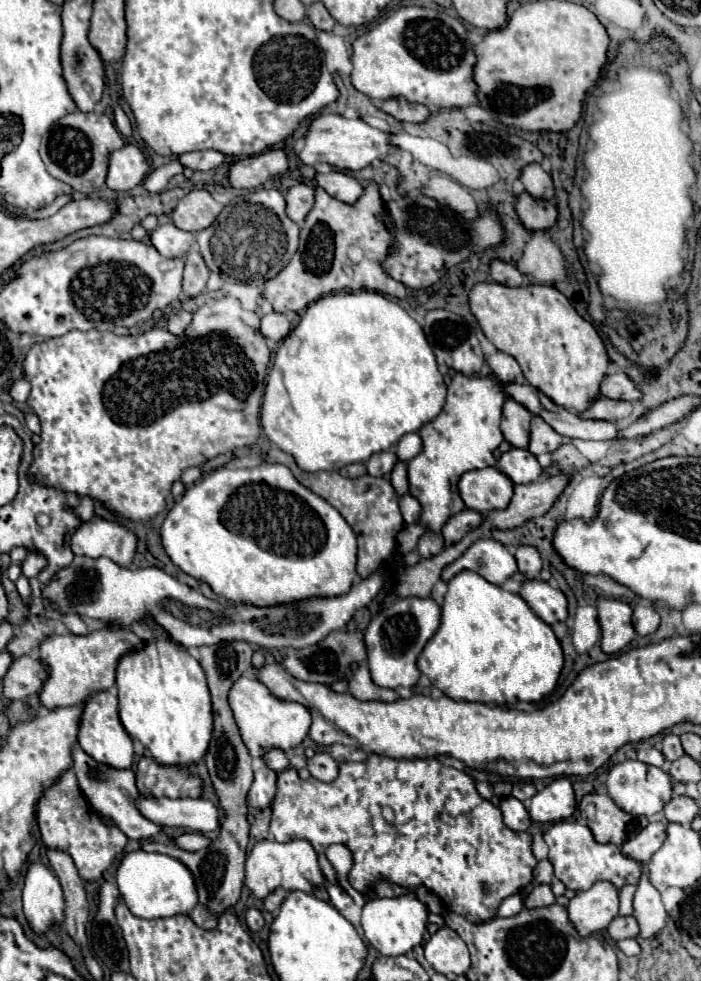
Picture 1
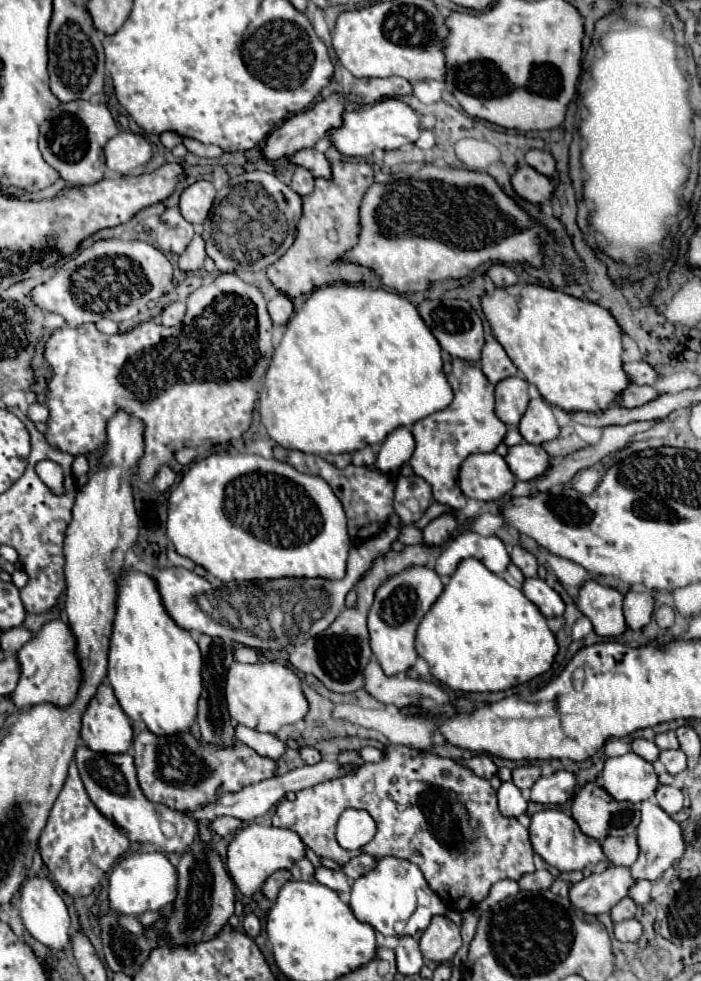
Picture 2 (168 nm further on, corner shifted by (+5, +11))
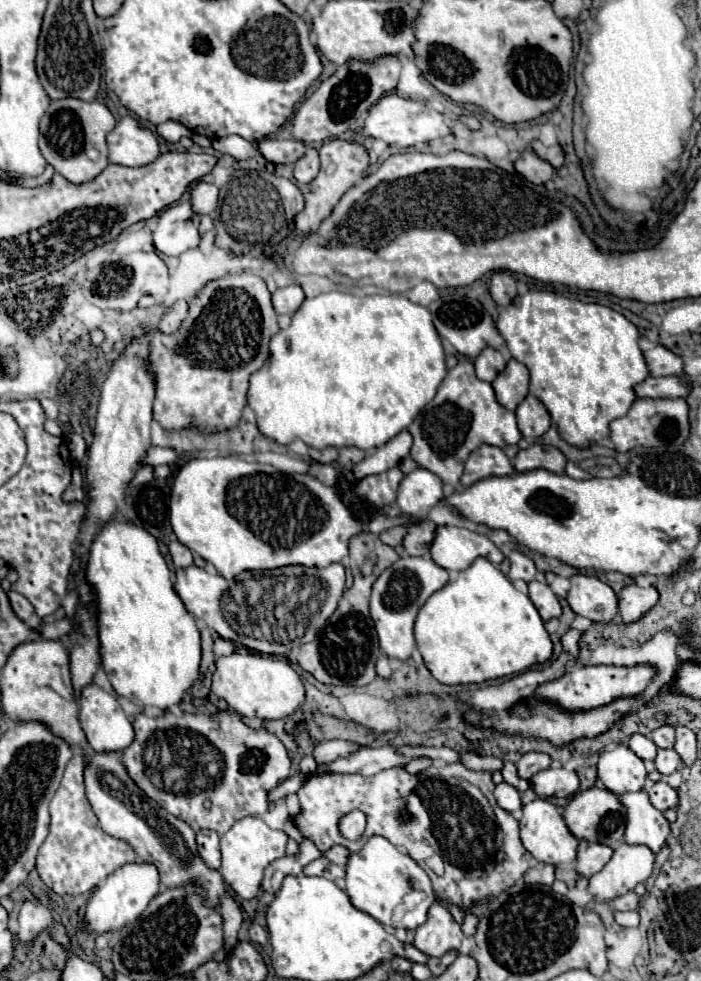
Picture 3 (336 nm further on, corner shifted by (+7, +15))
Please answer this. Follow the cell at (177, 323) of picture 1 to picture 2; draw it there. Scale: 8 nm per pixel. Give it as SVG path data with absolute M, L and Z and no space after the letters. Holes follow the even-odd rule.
M173 302L171 306L167 306L163 310L161 324L163 326L179 326L183 322L183 316L185 316L185 304L183 302Z

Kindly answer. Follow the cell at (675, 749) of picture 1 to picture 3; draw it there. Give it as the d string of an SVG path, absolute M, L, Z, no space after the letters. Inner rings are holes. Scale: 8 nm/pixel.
M661 726L651 732L651 740L657 748L673 748L675 744L675 728L673 726Z

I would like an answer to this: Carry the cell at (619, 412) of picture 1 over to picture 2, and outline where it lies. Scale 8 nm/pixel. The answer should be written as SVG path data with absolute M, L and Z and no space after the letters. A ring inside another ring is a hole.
M629 384L629 388L623 392L623 396L617 400L617 404L625 406L625 408L639 408L655 398L659 398L659 392L653 386Z

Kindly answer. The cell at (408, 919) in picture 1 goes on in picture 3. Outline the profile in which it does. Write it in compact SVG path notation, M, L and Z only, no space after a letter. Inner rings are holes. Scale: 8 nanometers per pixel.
M373 836L359 852L351 854L345 866L345 872L347 872L345 892L349 894L351 904L357 910L373 916L383 926L391 926L393 912L403 902L407 890L413 890L413 888L431 890L431 882L425 870L411 856L403 854L399 848L395 848L389 840L381 836Z

